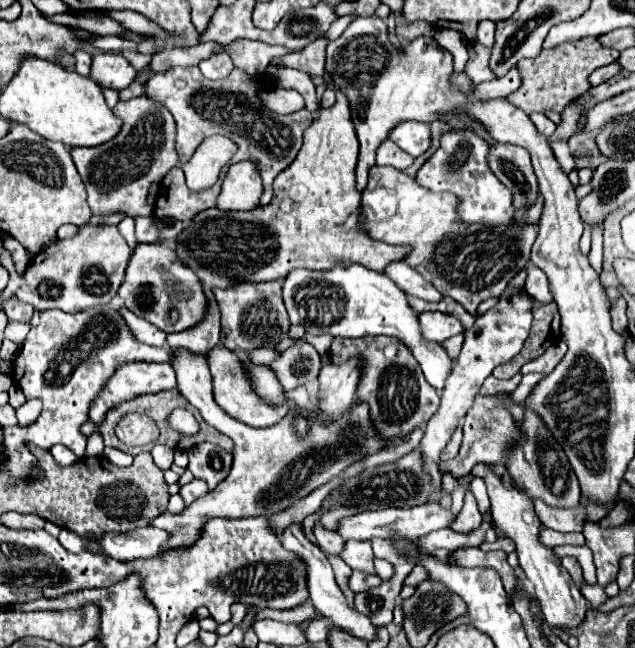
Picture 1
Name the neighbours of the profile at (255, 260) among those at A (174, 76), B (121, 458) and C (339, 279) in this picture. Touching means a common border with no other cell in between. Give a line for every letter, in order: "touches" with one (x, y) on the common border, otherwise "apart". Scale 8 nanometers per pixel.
A: touches (289, 164)
B: apart
C: touches (334, 265)

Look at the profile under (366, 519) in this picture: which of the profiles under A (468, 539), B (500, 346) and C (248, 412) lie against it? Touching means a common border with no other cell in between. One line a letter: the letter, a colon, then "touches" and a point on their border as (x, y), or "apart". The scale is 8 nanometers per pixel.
A: touches (433, 530)
B: touches (434, 503)
C: apart

